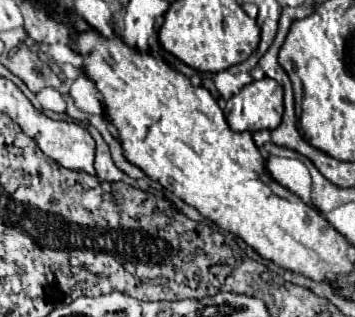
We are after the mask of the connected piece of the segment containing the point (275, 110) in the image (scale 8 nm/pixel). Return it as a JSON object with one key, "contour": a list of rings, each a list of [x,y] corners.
{"contour":[[[265,77],[245,85],[227,101],[227,123],[233,131],[261,131],[275,129],[283,117],[283,87]]]}

